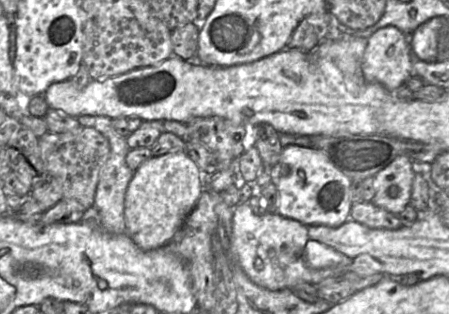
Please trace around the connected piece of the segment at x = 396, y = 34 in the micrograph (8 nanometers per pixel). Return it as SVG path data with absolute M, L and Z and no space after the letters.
M386 26L375 31L368 38L361 68L366 81L379 83L391 92L405 84L414 72L404 34L395 26Z

